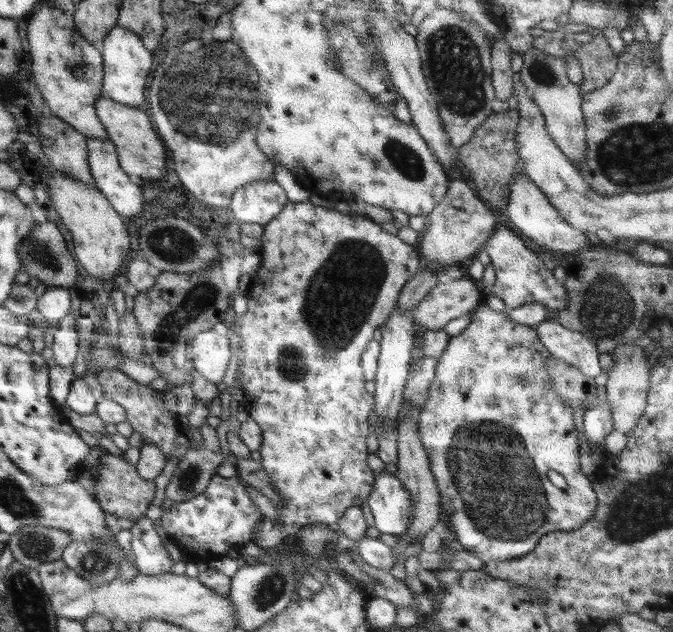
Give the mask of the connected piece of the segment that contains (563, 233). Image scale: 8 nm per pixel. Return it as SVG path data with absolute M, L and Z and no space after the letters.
M522 173L514 177L507 190L509 191L508 202L505 207L509 216L507 220L522 234L534 240L535 244L560 253L571 253L576 252L576 250L580 250L582 253L597 249L581 230L572 227L560 217L558 210L550 204L546 195L526 174Z

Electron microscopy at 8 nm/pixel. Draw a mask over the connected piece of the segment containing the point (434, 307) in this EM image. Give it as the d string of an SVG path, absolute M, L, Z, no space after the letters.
M443 279L413 308L412 315L418 326L440 330L450 320L473 312L484 298L473 279Z

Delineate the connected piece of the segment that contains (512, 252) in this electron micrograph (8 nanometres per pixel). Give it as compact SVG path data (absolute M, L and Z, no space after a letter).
M500 222L492 231L486 233L486 241L481 247L488 253L490 263L496 271L496 281L491 291L505 302L507 310L520 308L525 304L539 302L546 307L547 316L559 314L567 308L568 293L562 282L554 278L553 271L547 269L540 254L534 253L524 245L524 239Z

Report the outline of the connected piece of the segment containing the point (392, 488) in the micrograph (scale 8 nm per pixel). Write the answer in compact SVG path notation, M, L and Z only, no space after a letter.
M387 469L374 479L372 492L365 500L374 517L374 526L384 534L402 534L411 521L411 494L396 474Z

